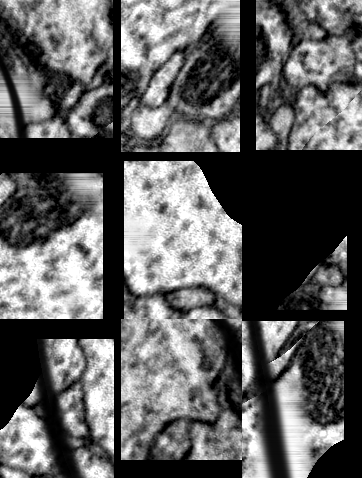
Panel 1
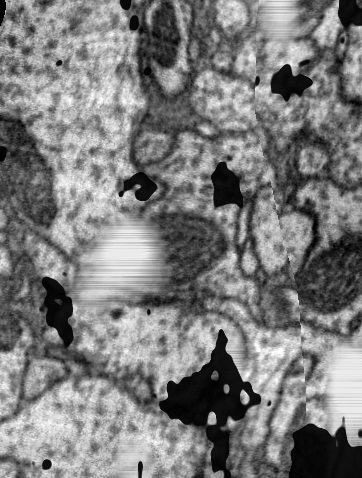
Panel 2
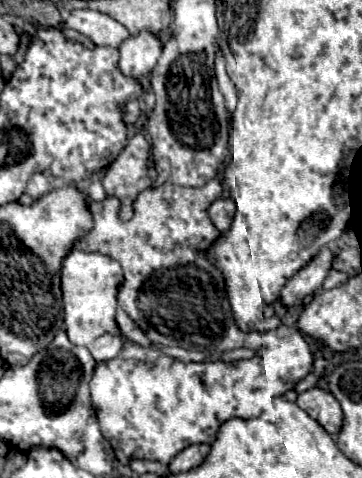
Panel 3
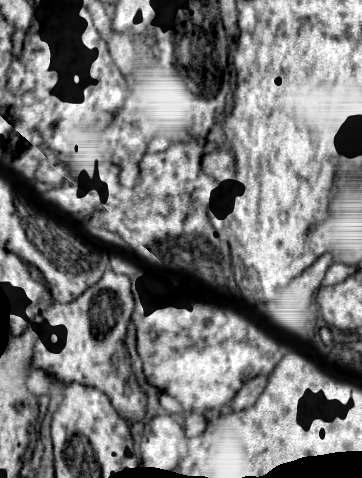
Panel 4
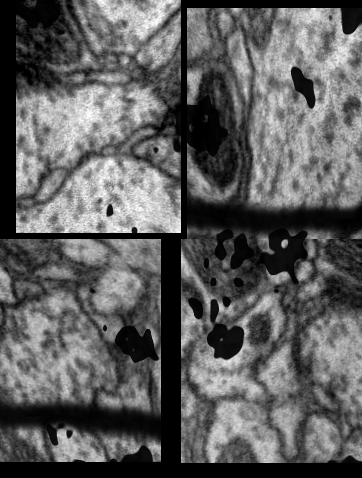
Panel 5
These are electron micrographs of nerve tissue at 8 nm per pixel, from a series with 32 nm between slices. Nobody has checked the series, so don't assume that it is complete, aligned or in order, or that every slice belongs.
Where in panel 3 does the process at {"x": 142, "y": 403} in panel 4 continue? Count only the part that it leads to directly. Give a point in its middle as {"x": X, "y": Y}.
{"x": 47, "y": 403}

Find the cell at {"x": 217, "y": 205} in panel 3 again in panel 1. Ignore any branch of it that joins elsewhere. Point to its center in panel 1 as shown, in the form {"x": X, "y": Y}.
{"x": 173, "y": 440}

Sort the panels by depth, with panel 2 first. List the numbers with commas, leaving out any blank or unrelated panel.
2, 5, 1, 4, 3

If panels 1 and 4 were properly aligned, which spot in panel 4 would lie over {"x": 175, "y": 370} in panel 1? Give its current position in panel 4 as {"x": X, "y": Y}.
{"x": 261, "y": 230}

